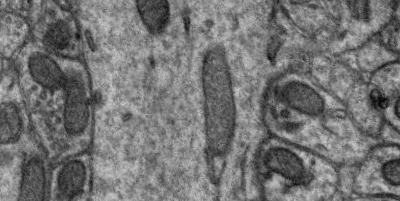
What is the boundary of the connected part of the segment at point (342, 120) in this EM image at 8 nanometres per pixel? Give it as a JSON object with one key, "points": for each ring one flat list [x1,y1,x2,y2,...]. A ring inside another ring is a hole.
{"points":[[288,71,274,79,266,93,263,119,271,136,312,151,336,166,361,164,372,149,381,143,379,138,364,133,355,124,345,102,335,97,329,89,318,85,309,74]]}

